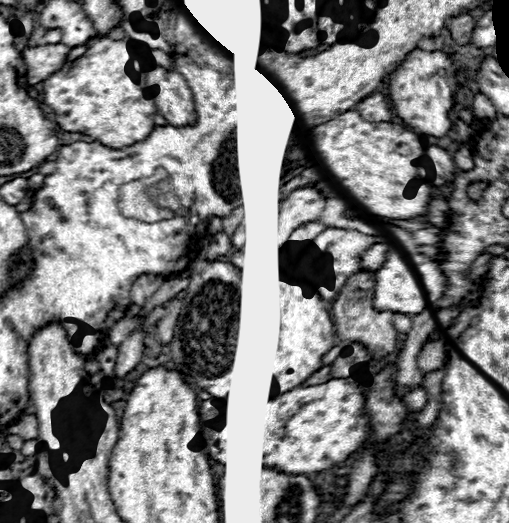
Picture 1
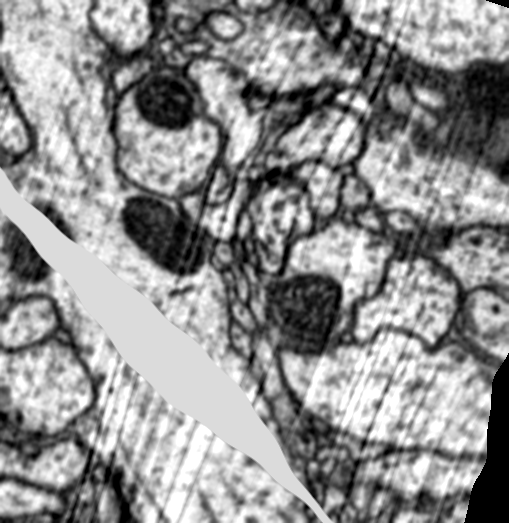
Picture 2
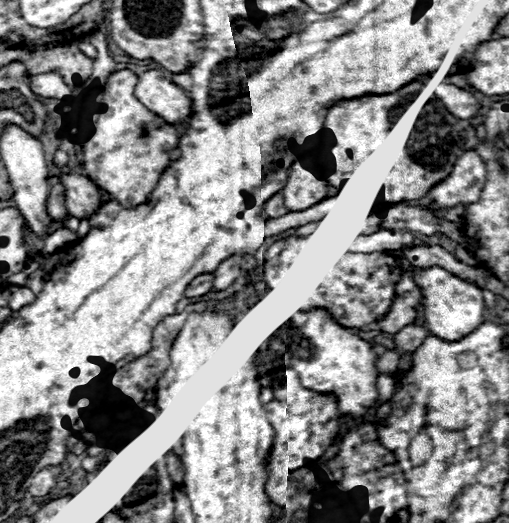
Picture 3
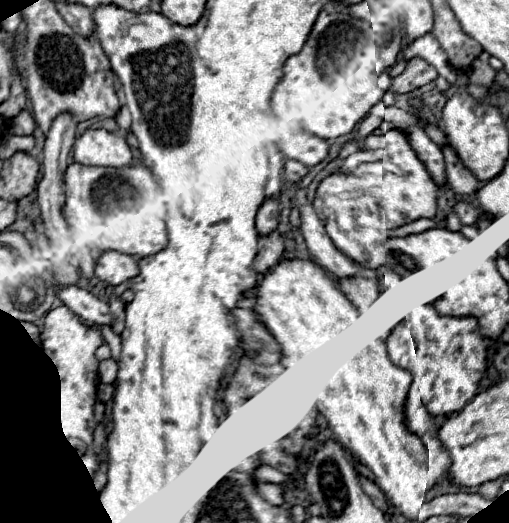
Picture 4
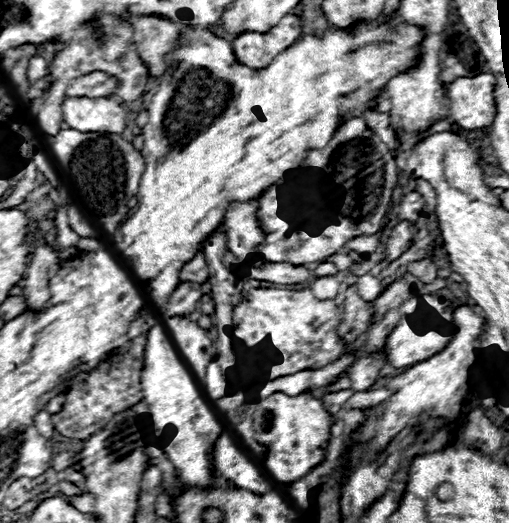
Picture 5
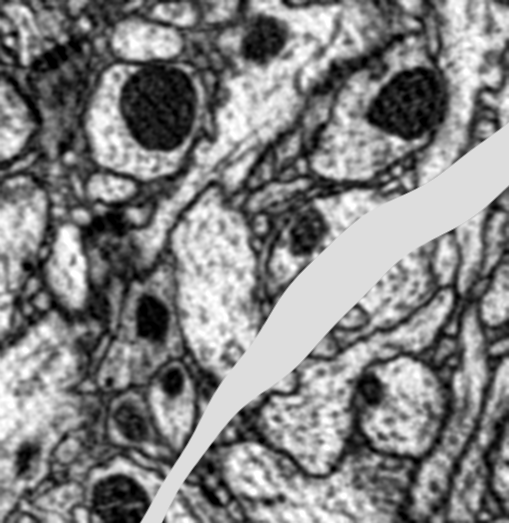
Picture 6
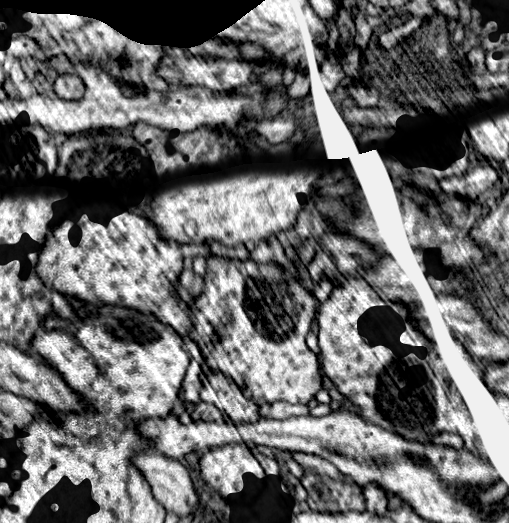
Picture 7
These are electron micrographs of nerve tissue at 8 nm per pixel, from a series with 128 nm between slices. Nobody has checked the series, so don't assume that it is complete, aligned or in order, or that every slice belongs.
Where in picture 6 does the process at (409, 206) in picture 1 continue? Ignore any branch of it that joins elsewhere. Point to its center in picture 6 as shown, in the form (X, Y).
(385, 113)

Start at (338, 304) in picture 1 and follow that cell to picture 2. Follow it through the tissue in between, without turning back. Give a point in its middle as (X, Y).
(325, 186)

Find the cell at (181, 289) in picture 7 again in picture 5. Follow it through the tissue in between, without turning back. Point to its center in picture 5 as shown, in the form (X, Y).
(226, 287)

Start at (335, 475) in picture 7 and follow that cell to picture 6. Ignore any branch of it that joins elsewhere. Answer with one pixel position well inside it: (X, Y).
(495, 242)

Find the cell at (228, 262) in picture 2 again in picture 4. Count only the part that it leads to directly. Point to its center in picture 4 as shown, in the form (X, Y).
(295, 172)

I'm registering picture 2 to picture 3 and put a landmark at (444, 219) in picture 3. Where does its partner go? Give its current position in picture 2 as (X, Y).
(248, 115)

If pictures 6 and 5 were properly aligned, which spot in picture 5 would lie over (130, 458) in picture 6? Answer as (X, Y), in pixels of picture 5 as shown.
(68, 500)

